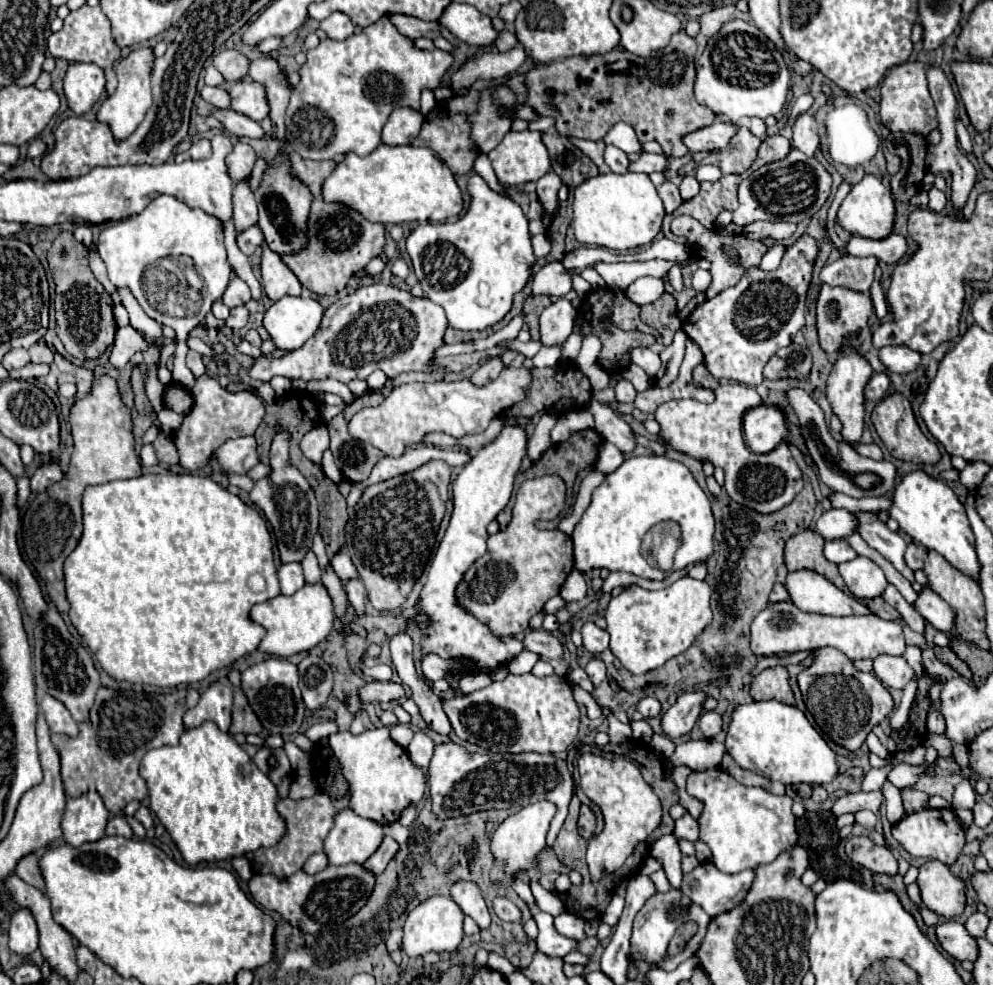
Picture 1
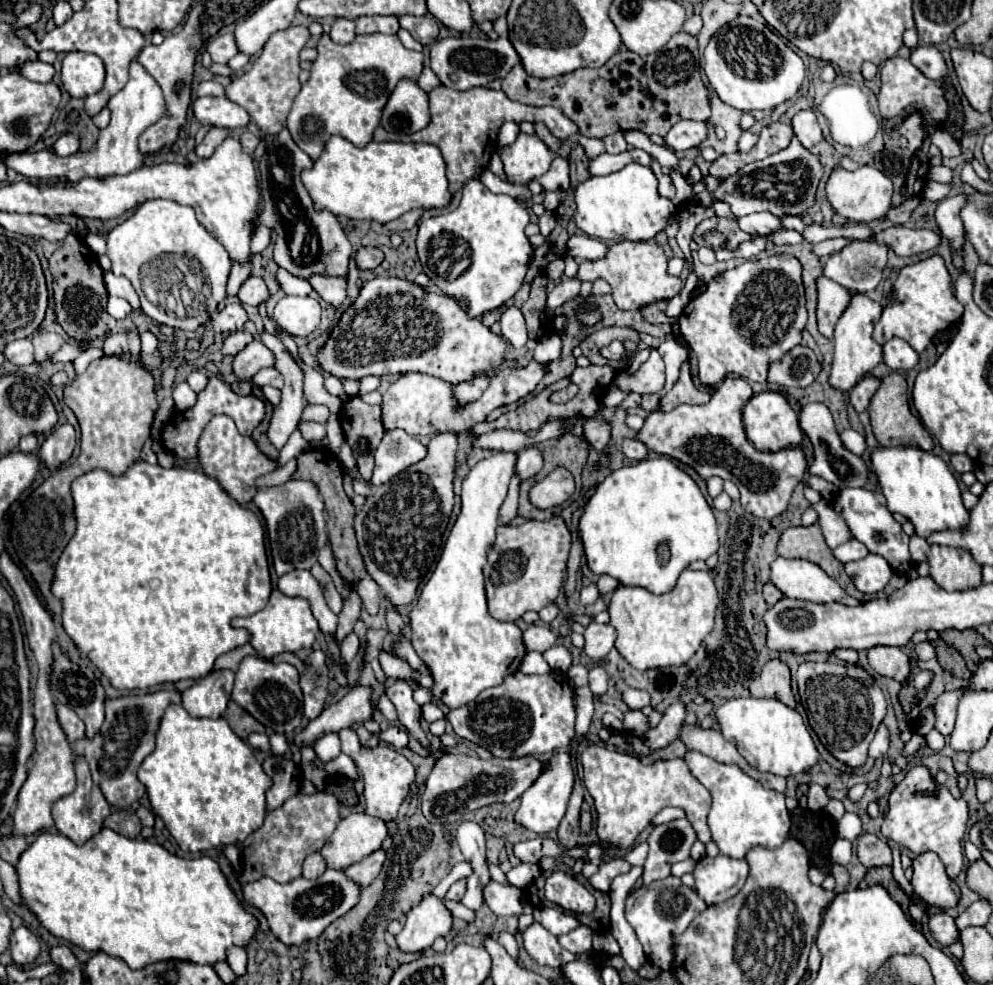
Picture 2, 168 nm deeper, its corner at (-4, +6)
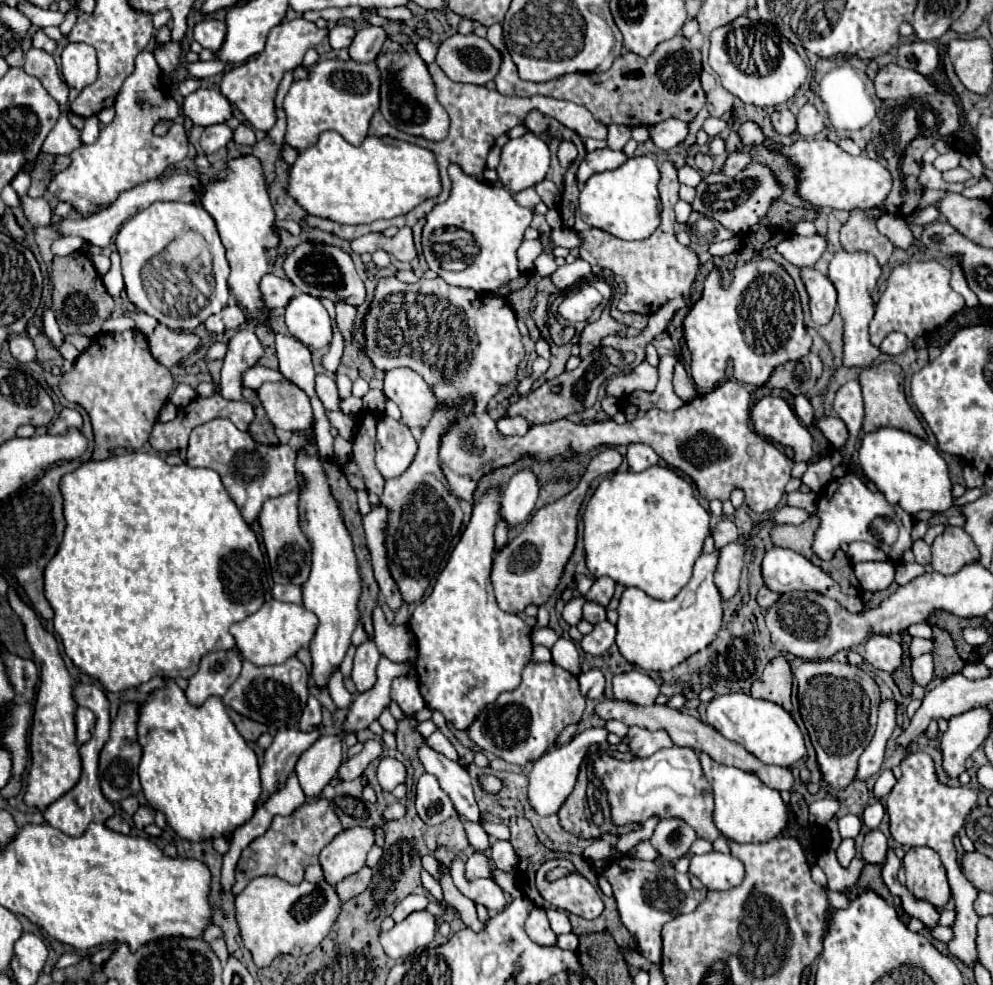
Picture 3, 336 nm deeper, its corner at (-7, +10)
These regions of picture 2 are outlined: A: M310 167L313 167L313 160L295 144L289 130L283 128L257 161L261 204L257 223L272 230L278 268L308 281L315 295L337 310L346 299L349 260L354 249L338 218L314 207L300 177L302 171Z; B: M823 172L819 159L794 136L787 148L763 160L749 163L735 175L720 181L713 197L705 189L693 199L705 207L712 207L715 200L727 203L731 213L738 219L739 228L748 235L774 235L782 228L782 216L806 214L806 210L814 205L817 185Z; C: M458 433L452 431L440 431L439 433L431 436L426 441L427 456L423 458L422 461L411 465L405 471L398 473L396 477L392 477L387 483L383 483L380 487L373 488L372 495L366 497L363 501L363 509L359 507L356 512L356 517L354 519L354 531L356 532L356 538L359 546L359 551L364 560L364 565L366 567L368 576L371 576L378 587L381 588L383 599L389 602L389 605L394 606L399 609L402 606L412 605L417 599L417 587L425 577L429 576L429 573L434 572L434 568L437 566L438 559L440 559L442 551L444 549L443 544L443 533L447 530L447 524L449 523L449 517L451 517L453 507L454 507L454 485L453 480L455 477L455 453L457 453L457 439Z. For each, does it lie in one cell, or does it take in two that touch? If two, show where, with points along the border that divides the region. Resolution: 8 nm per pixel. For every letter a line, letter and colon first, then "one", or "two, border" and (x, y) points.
A: two, border (308, 282), (315, 274), (336, 276), (346, 282)
B: two, border (781, 216), (767, 211), (757, 211), (749, 215), (746, 214), (738, 220)
C: one

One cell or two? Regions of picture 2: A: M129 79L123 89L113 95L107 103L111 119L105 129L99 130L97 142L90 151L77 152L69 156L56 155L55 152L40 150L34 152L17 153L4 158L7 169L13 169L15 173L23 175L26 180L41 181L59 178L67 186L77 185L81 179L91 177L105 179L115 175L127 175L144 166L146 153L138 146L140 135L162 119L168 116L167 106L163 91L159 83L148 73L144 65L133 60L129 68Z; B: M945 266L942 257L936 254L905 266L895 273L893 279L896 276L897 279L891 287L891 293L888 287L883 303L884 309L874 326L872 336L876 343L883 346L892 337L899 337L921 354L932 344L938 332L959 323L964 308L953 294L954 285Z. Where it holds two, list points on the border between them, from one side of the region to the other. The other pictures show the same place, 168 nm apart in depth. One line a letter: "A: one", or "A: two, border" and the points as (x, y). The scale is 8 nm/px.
A: one
B: one

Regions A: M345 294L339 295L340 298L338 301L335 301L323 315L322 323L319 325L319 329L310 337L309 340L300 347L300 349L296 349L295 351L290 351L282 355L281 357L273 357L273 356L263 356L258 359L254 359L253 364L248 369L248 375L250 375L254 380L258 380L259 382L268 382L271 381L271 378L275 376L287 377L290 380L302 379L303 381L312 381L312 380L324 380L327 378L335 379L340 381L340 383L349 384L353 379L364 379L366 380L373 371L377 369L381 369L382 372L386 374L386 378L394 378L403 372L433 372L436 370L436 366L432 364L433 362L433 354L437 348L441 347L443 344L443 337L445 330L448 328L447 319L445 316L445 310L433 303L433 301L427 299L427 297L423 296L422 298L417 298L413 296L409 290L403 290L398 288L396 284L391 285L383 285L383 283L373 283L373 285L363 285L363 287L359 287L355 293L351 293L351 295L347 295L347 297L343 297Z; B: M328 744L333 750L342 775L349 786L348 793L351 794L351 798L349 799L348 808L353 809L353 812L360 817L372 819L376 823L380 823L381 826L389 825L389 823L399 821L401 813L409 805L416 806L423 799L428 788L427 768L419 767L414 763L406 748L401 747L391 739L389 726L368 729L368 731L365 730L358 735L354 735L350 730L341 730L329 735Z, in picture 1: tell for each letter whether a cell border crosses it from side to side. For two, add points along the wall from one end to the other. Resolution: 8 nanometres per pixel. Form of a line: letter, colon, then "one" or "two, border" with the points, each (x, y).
A: one
B: one

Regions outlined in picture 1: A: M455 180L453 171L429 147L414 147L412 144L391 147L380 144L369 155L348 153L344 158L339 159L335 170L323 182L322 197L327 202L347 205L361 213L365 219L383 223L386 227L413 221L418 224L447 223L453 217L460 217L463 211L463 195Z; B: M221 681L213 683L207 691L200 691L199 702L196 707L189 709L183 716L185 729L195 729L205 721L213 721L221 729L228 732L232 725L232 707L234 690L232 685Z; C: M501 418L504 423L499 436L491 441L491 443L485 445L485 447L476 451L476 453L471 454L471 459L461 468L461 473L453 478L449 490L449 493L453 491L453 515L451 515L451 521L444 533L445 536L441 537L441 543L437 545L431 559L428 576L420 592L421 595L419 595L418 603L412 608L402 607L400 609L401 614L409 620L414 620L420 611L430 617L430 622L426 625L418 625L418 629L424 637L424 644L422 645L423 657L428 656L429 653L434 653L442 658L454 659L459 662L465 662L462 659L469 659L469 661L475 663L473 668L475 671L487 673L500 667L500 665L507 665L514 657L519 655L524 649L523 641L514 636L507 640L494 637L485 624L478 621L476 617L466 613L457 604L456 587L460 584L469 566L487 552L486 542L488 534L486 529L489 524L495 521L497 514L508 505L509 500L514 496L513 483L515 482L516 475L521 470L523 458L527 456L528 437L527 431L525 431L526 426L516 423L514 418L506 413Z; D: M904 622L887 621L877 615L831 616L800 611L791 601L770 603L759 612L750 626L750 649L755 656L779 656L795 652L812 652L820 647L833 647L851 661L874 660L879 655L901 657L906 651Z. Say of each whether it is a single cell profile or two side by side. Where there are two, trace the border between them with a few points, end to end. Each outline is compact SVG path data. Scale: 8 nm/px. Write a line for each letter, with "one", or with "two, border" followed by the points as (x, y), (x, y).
A: one
B: one
C: one
D: one

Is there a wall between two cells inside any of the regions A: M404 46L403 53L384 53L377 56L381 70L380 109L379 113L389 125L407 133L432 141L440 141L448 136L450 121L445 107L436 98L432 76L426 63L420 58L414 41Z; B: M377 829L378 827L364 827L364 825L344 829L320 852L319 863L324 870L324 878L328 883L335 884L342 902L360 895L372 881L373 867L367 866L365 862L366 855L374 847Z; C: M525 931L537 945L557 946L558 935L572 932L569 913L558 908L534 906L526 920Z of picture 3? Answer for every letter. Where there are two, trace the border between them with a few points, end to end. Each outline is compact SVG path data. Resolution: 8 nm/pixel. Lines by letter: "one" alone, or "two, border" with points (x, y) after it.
A: one
B: two, border (365, 865), (341, 878), (335, 884)
C: two, border (546, 907), (544, 911), (549, 926), (557, 935)

